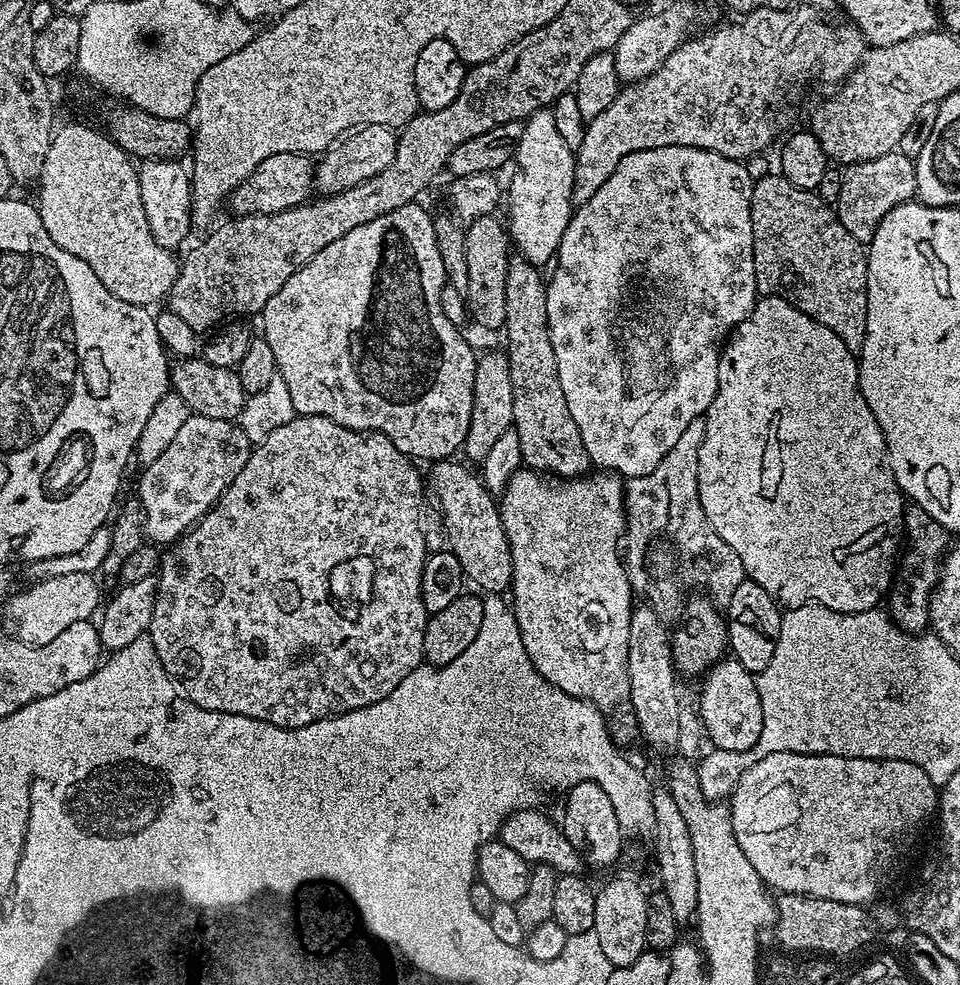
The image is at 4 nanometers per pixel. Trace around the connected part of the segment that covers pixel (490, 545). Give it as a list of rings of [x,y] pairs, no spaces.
[[[449,458],[447,460],[437,460],[431,465],[432,468],[432,484],[430,480],[430,488],[436,491],[436,500],[440,503],[440,508],[444,511],[444,532],[448,535],[447,547],[451,552],[458,558],[460,565],[464,567],[464,575],[469,581],[472,580],[480,588],[485,588],[483,591],[488,594],[504,594],[509,591],[510,585],[512,583],[512,555],[510,554],[510,546],[508,545],[508,539],[506,538],[506,530],[502,526],[502,518],[500,517],[500,510],[498,507],[497,499],[488,492],[487,486],[484,484],[483,480],[477,473],[471,472],[468,468],[463,468],[460,464],[455,464],[457,461],[455,459]]]

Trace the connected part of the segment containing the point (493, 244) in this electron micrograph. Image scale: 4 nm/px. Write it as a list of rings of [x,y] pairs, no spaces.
[[[495,215],[480,216],[467,225],[464,237],[466,238],[466,299],[468,301],[468,314],[471,323],[481,324],[484,328],[503,329],[506,318],[506,274],[510,259],[510,232],[503,223],[496,221]]]

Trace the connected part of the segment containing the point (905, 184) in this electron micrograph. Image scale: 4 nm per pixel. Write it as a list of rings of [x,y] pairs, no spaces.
[[[897,150],[866,162],[847,165],[842,172],[842,194],[838,194],[834,211],[842,226],[854,234],[856,241],[867,246],[872,243],[882,218],[886,218],[890,210],[909,203],[915,196],[915,163]]]

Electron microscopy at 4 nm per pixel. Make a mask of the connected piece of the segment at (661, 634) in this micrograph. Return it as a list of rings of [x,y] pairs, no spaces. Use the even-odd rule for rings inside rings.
[[[633,607],[628,639],[628,681],[632,690],[630,705],[636,711],[645,742],[656,748],[672,748],[680,740],[680,692],[676,689],[678,673],[672,662],[670,632],[663,624],[661,616],[652,608]]]

